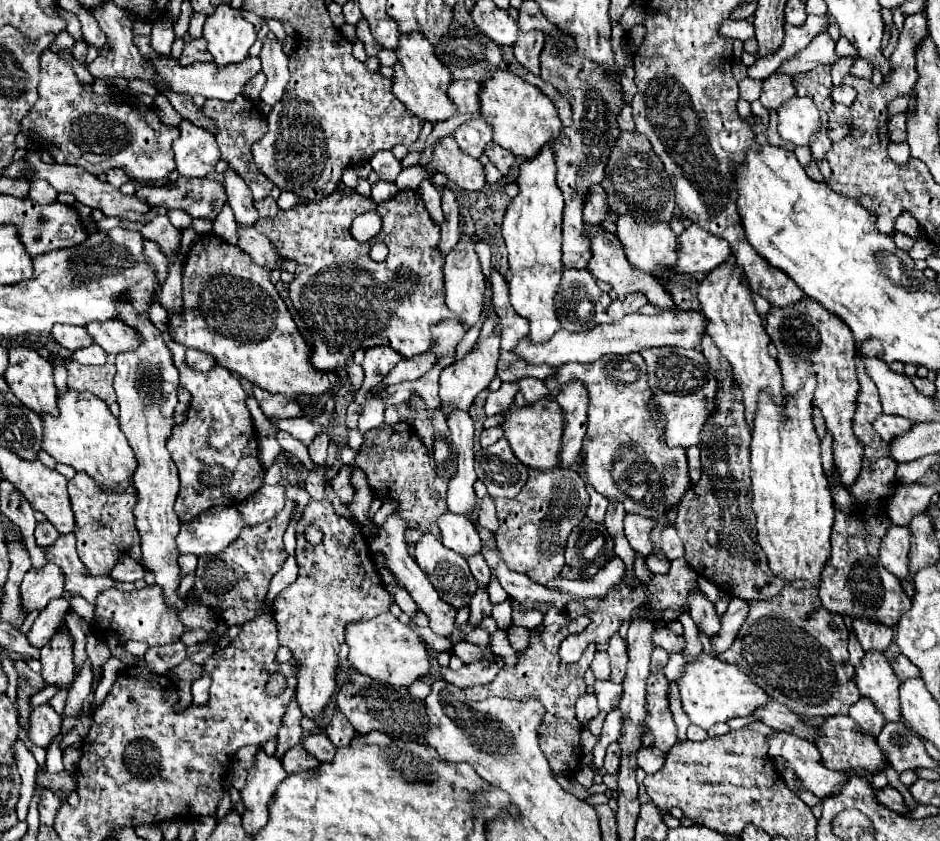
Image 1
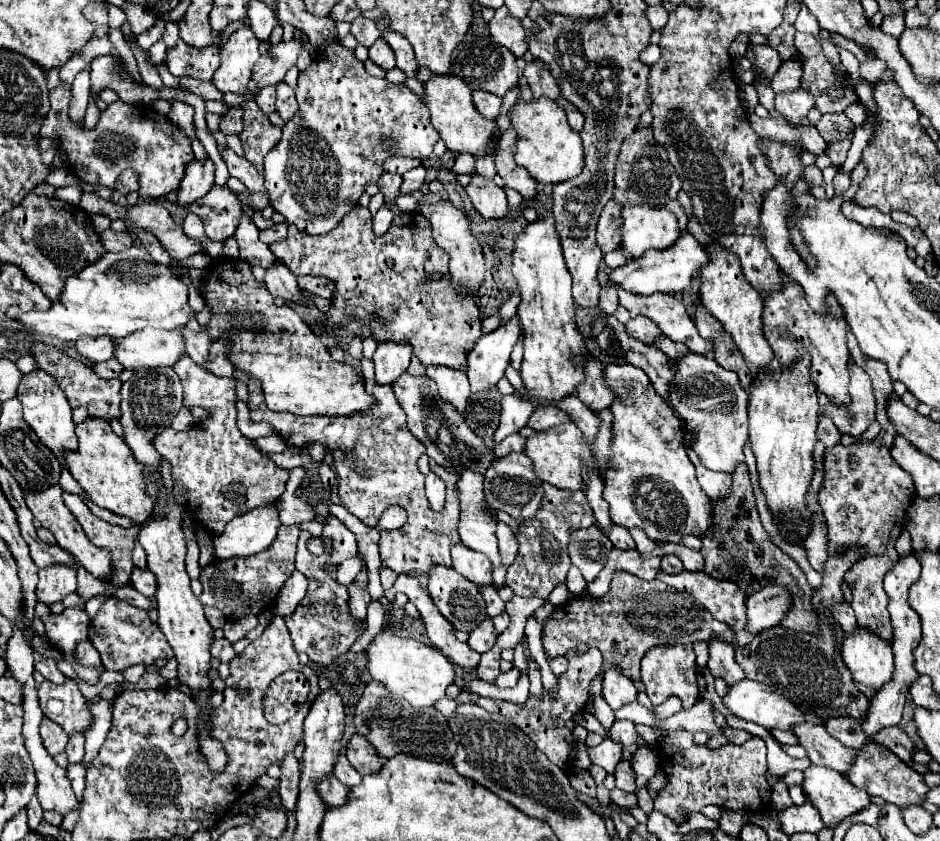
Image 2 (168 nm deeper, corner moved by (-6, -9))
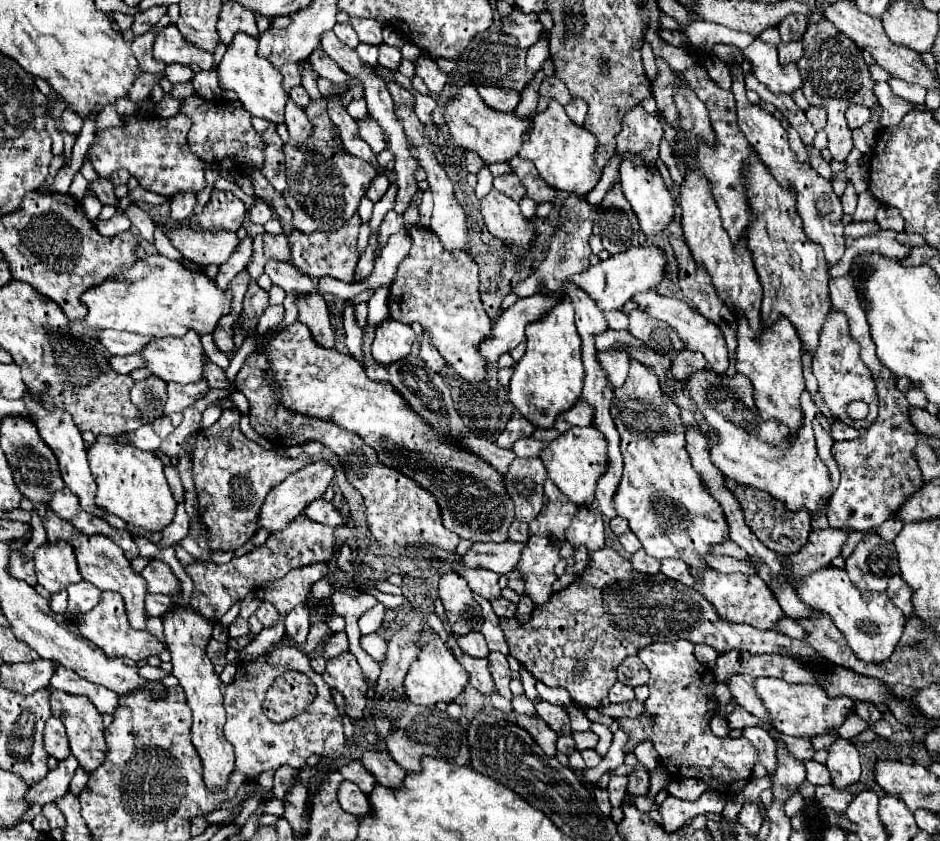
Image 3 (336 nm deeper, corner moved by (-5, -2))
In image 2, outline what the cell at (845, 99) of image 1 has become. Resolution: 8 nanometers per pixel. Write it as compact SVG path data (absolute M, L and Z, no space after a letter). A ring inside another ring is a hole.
M851 104L851 106L845 110L845 114L847 114L847 118L849 118L855 126L863 124L865 118L867 118L867 112L865 112L865 108L863 108L861 104Z

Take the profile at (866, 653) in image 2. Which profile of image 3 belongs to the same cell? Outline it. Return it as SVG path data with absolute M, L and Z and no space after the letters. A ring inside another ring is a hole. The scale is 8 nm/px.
M832 565L806 575L794 587L796 587L794 591L802 603L806 603L810 609L816 609L832 619L832 623L844 633L850 649L854 651L854 655L858 659L862 659L866 663L882 663L892 655L894 647L898 645L898 641L902 637L906 617L890 601L890 597L886 593L858 591L858 587L854 587L854 583L848 579L846 571L832 567Z

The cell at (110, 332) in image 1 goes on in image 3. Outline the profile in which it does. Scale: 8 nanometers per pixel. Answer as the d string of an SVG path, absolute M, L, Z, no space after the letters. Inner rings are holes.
M188 331L184 337L162 337L148 343L142 353L146 361L146 367L164 381L174 383L198 383L202 381L202 359L204 349L194 335L194 331Z

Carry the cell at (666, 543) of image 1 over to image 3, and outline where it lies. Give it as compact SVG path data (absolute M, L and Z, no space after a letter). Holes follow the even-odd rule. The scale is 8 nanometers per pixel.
M664 559L662 561L662 569L660 569L666 577L674 579L674 581L680 581L684 585L694 585L694 577L690 575L688 571L688 565L682 561L682 559Z

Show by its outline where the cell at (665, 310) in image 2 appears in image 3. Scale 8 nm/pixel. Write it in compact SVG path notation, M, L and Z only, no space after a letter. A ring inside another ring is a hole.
M654 289L644 291L644 293L638 293L638 295L634 295L634 299L638 301L640 309L642 309L646 315L650 315L650 317L654 317L654 319L658 319L658 321L668 323L668 325L680 335L680 339L686 341L686 345L688 345L690 351L700 351L700 353L704 355L704 359L710 363L710 367L712 367L718 375L724 375L724 373L726 373L730 361L728 361L726 341L722 339L722 333L720 333L718 325L714 325L712 321L704 319L696 309L688 307L686 303L682 303L682 301L678 301L678 299L662 297L662 295L658 295Z

